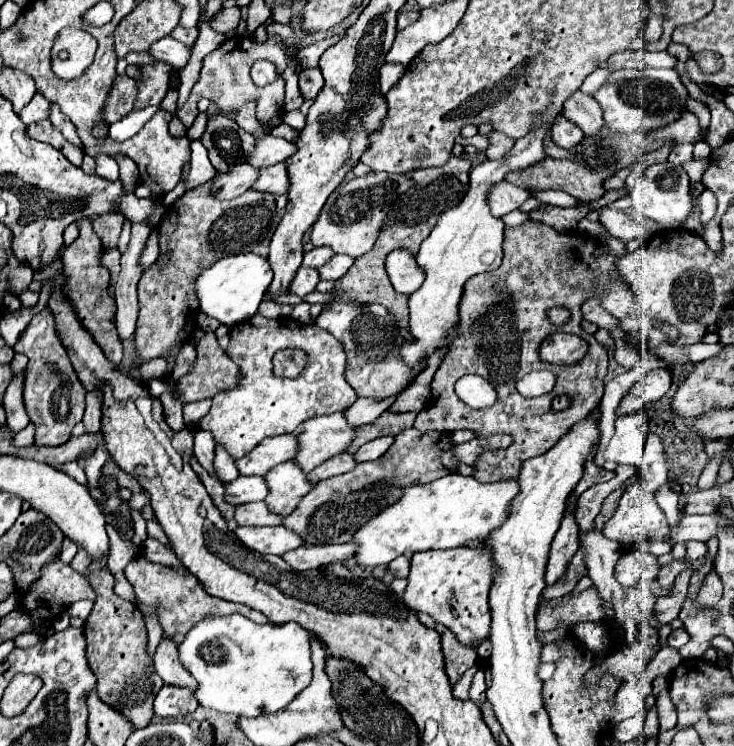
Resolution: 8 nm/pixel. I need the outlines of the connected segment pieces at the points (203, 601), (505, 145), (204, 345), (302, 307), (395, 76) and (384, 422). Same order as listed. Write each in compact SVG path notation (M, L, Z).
M141 552L127 564L125 576L133 584L139 604L153 604L161 610L159 620L161 620L163 632L169 634L177 644L181 644L181 640L189 632L189 628L195 626L195 614L221 614L221 616L223 614L235 614L235 612L245 614L245 616L261 614L249 606L233 604L233 602L225 602L221 598L209 596L193 574L179 574L177 570L173 570L165 564L157 564L157 562L147 560L145 554L141 554Z
M491 132L489 136L489 148L485 150L489 160L501 160L501 156L505 156L505 150L513 148L515 140L509 136L501 136L501 132Z
M213 332L205 334L197 346L197 358L191 370L179 378L177 394L183 404L197 402L203 398L213 398L219 390L229 390L237 386L239 370L233 360L217 344Z
M306 302L293 305L290 318L293 318L293 320L297 320L297 322L301 322L301 324L305 325L314 324L315 319L313 320L310 317L310 307L311 305Z
M383 64L381 66L381 76L379 76L379 86L381 92L387 94L403 76L405 68L401 68L401 64Z
M391 410L383 412L379 416L379 420L375 420L373 424L357 428L357 436L353 436L353 444L349 444L349 448L345 452L353 452L355 454L365 442L369 442L373 438L387 436L387 434L397 436L399 432L413 428L415 416L417 416L417 412L403 412L403 414L401 412L391 412Z

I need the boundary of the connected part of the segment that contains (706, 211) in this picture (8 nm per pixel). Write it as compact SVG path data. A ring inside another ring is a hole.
M703 192L697 198L697 202L699 202L699 208L697 208L699 210L699 220L707 222L715 214L715 196L711 192Z

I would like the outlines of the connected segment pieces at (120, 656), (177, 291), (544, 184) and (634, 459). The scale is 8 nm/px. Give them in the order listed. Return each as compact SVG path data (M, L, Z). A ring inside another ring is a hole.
M79 548L79 552L71 560L71 568L81 572L91 582L93 590L97 592L93 614L89 614L89 618L85 622L89 668L97 676L99 698L107 706L121 712L133 724L135 730L145 728L153 718L153 700L163 686L161 676L157 676L157 672L153 672L153 660L147 654L145 622L143 622L143 616L137 606L133 606L131 602L113 594L111 572L107 568L89 570L91 562L93 560L89 560L89 554L83 548ZM135 678L141 678L141 690L123 690L125 684Z
M209 184L187 190L175 204L167 208L169 214L157 226L159 246L171 246L171 258L165 264L149 266L139 280L139 320L135 330L135 346L141 362L153 356L161 356L171 346L185 342L195 330L197 322L197 296L193 290L193 278L197 272L221 260L221 256L233 256L241 252L253 252L253 248L265 240L275 216L275 194L249 190L233 200L217 200L209 194Z
M683 112L681 120L675 120L673 124L667 124L665 128L657 128L657 132L631 132L631 134L617 134L617 132L609 132L609 128L601 128L601 136L597 136L597 140L593 140L593 144L585 144L585 140L579 144L577 150L573 150L573 158L565 158L565 160L555 160L555 158L545 158L541 160L541 164L533 164L533 168L527 168L525 172L513 172L513 176L505 176L505 180L509 180L515 186L521 188L535 188L535 190L563 190L575 198L581 200L597 200L603 196L603 182L617 174L621 168L629 168L631 164L635 164L643 152L653 152L657 148L661 148L667 142L695 142L695 140L705 140L705 134L701 134L701 126L699 120L693 112ZM589 146L591 146L591 166L589 166L589 158L585 154L589 154Z
M645 406L635 414L617 418L615 434L603 450L603 460L613 460L617 464L633 464L640 472L649 422L647 408L651 406Z

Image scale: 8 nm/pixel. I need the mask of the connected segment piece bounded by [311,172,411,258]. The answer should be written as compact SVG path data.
M369 172L363 178L355 178L347 184L341 184L325 202L317 222L311 228L311 244L329 246L333 252L349 254L353 258L369 252L377 240L377 234L383 226L385 212L393 204L403 190L409 190L411 180L403 174L387 174L387 172Z

